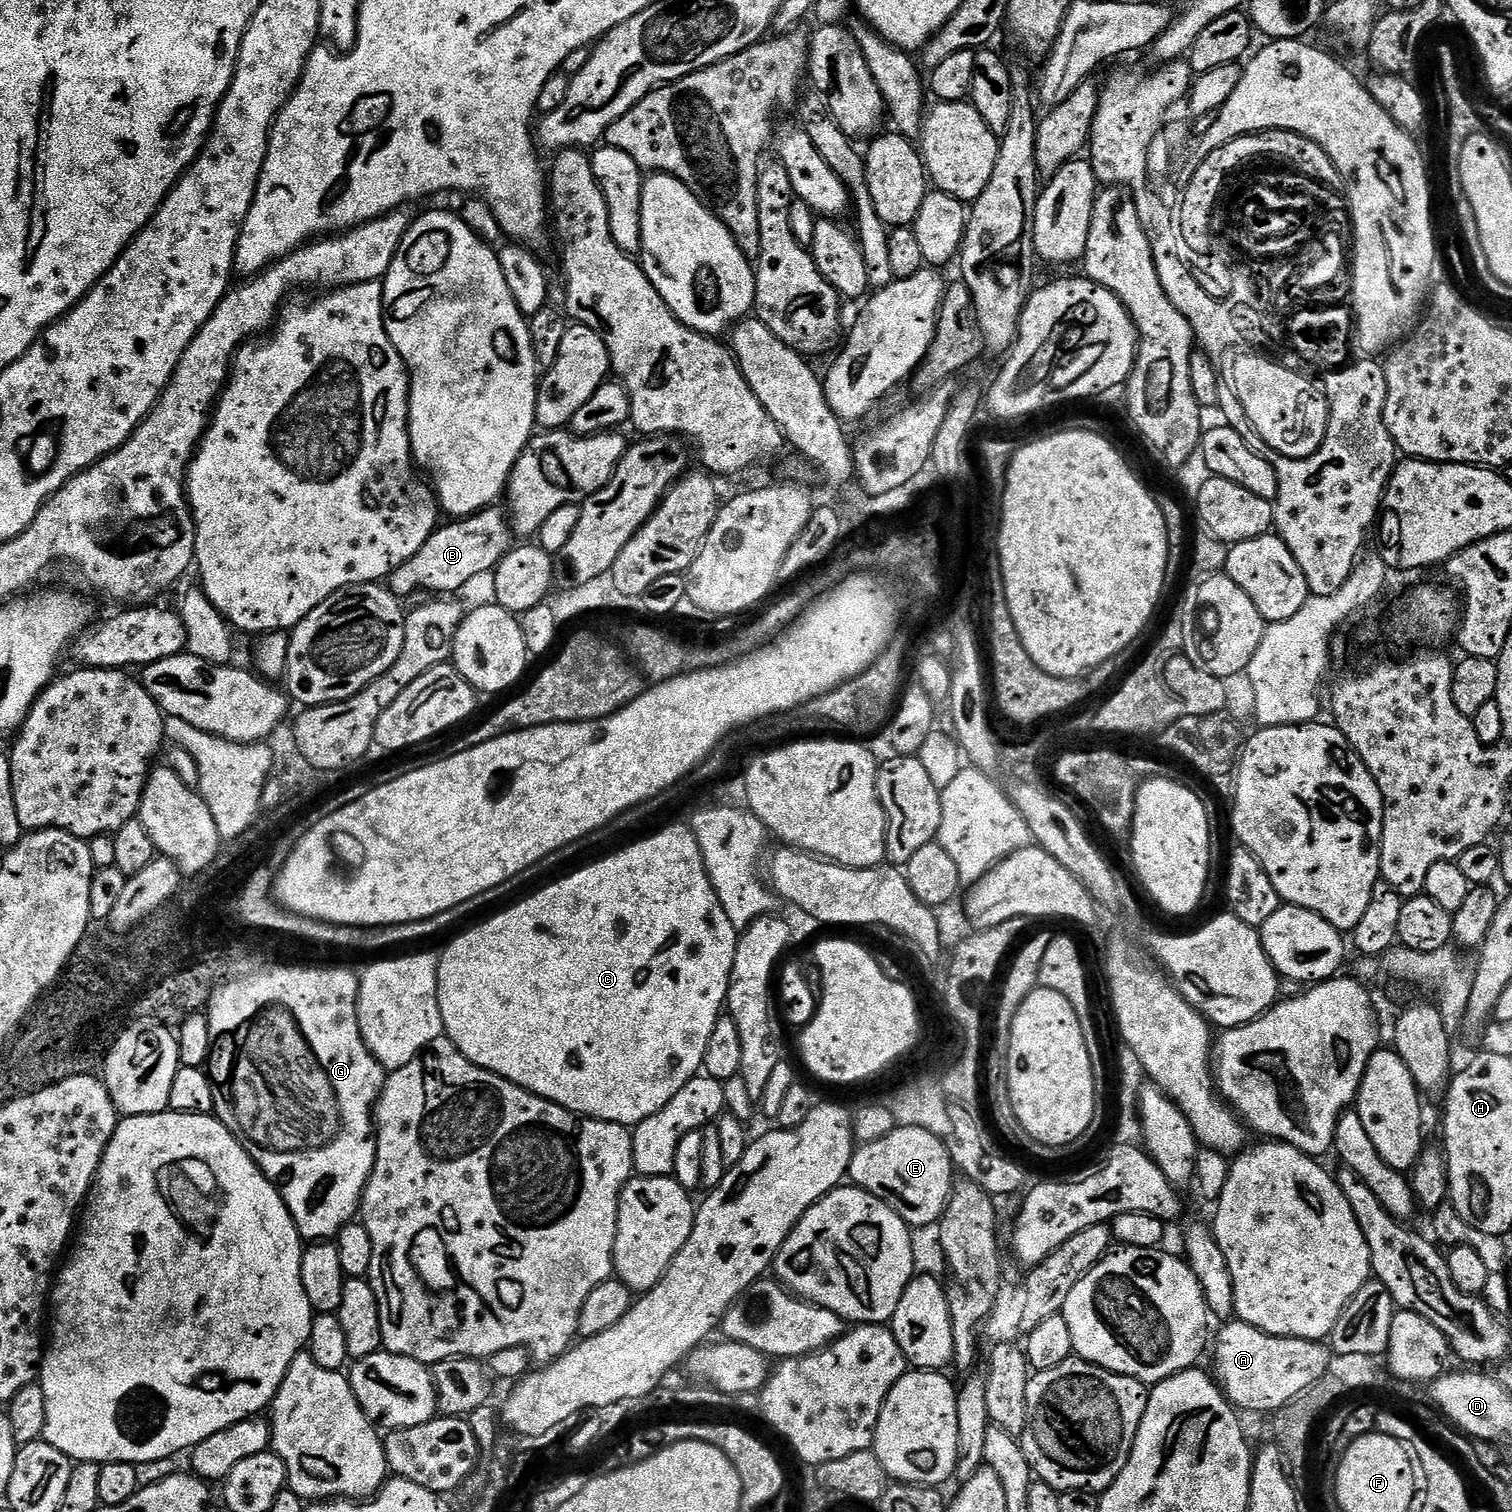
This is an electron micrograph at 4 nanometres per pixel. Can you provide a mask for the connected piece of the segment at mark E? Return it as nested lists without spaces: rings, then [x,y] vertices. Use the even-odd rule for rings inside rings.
[[[895,1128],[886,1138],[860,1144],[852,1153],[848,1167],[851,1183],[874,1194],[894,1209],[909,1229],[928,1228],[943,1216],[952,1196],[954,1167],[943,1139],[918,1128]]]

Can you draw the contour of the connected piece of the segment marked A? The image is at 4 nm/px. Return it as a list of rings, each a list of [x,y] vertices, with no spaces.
[[[1236,1318],[1220,1333],[1215,1333],[1216,1372],[1214,1379],[1237,1410],[1275,1414],[1296,1400],[1314,1382],[1329,1375],[1330,1352],[1323,1343],[1299,1340],[1293,1336],[1271,1336]]]

